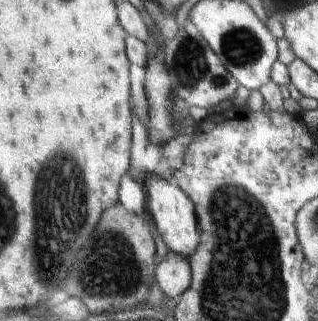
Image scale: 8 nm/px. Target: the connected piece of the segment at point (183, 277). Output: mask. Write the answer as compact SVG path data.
M164 250L160 267L156 270L156 287L170 299L182 295L191 282L191 267L182 255Z

